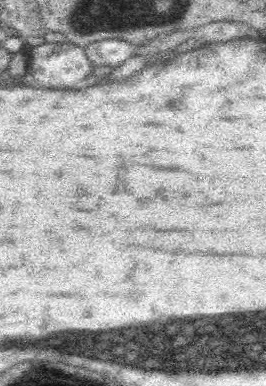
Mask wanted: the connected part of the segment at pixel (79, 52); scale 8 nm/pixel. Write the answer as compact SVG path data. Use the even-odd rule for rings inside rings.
M68 41L26 47L27 70L40 88L74 88L86 80L96 67L89 61L85 47Z

